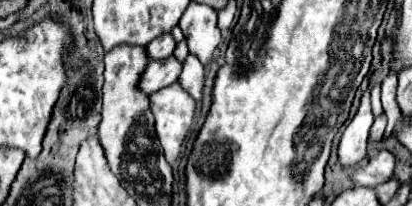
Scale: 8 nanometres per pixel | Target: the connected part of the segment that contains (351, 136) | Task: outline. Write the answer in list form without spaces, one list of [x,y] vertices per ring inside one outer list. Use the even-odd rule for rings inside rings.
[[[370,91],[362,95],[360,109],[352,123],[346,127],[340,145],[338,145],[338,161],[342,167],[352,167],[364,161],[366,147],[368,147],[368,131],[372,125],[372,109],[370,109]]]

